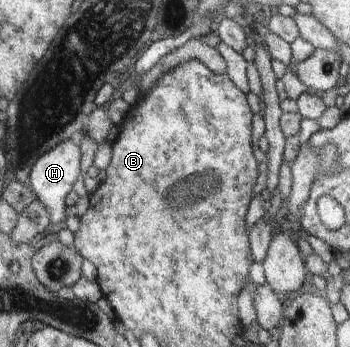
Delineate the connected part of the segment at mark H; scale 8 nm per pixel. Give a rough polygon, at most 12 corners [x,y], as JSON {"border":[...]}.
{"border":[[68,139],[36,159],[29,174],[51,222],[68,216],[66,196],[83,177]]}

